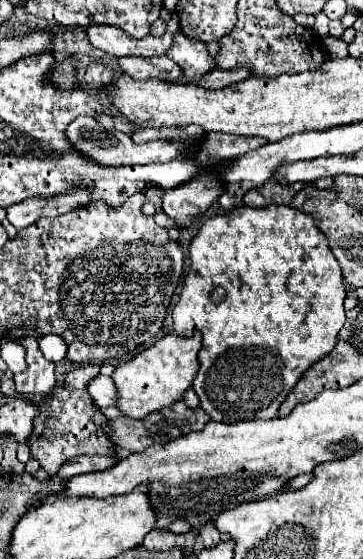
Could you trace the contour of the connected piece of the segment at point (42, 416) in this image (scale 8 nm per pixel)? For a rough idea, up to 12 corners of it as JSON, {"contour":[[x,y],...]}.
{"contour":[[98,364],[72,368],[36,404],[30,458],[54,476],[80,454],[116,458],[108,418],[86,388]]}

